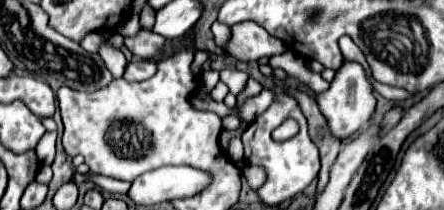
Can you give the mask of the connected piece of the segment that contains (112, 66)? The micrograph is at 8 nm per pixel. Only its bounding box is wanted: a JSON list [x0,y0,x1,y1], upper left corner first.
[98,30,126,78]

